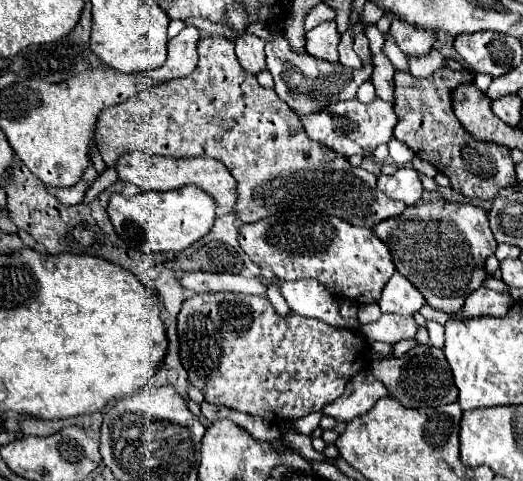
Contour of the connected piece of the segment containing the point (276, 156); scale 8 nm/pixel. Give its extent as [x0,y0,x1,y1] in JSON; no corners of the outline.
[97,36,405,228]

